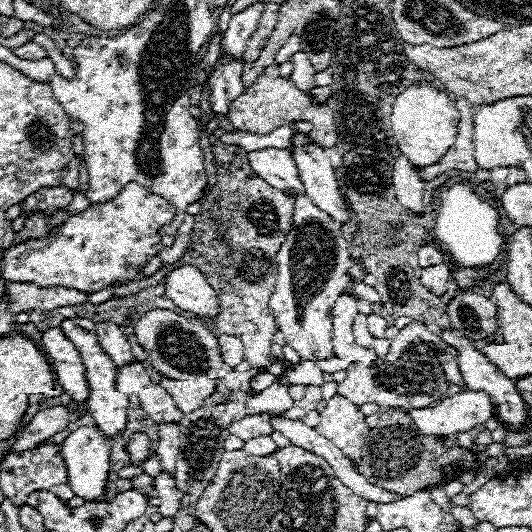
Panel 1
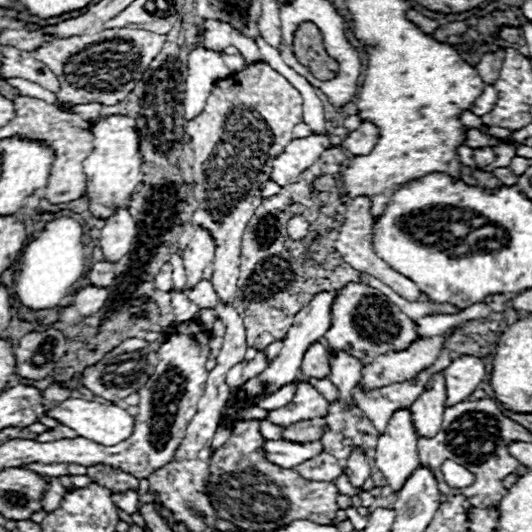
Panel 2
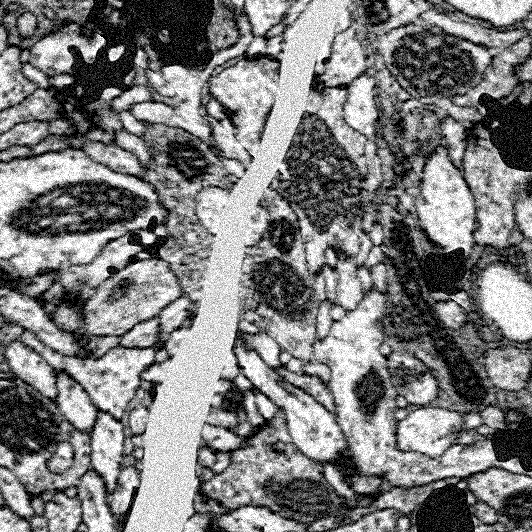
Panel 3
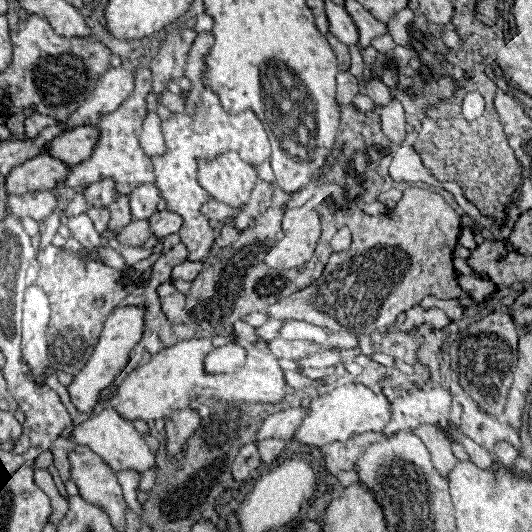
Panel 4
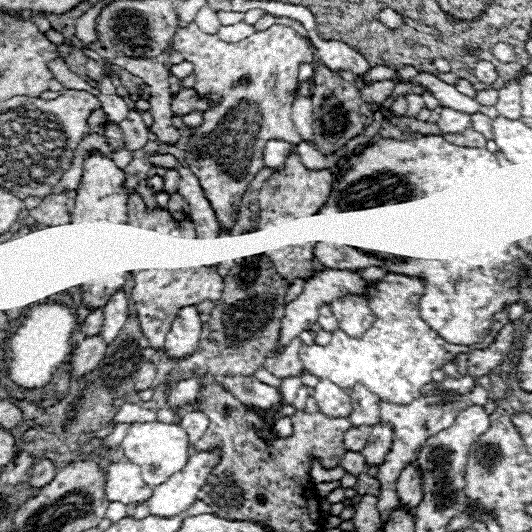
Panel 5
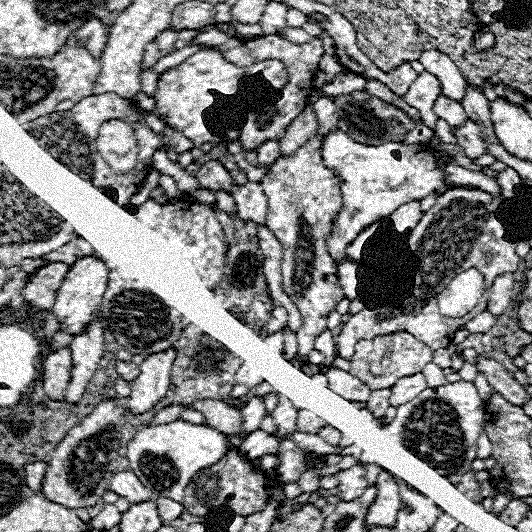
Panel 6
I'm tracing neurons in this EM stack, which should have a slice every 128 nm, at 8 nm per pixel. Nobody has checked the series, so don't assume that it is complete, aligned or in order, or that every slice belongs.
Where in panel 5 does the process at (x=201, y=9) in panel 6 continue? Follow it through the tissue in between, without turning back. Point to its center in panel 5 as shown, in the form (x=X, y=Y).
(x=136, y=28)

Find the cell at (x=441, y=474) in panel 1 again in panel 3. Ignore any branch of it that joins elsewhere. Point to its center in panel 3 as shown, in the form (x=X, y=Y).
(x=406, y=501)

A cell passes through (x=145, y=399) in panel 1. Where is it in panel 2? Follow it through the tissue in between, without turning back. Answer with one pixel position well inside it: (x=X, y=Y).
(x=405, y=365)

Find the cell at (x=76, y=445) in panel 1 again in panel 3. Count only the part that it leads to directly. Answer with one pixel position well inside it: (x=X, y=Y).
(x=101, y=531)

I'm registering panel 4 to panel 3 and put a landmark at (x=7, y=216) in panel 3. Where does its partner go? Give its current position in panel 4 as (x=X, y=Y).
(x=252, y=20)

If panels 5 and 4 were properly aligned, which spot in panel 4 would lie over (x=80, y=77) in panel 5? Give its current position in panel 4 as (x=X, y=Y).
(x=450, y=415)

